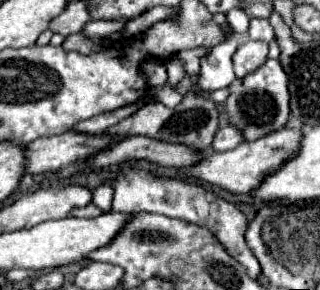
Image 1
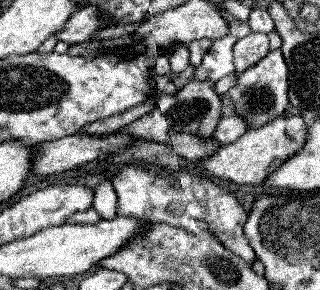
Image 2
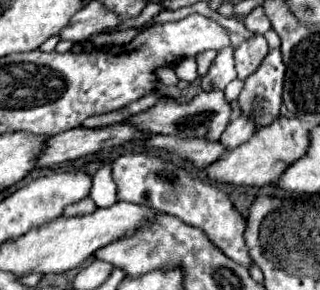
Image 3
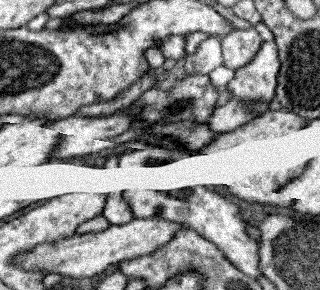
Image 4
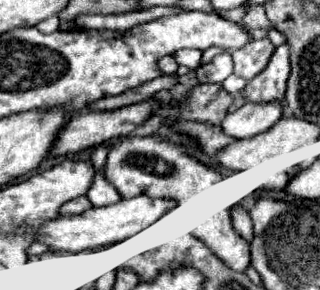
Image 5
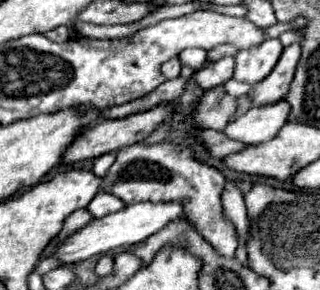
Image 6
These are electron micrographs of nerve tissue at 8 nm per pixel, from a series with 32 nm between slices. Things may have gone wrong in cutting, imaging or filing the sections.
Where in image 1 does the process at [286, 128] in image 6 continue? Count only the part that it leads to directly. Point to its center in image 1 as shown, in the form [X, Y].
[244, 169]

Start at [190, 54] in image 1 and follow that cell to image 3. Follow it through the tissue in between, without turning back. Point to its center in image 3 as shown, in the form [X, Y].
[204, 61]

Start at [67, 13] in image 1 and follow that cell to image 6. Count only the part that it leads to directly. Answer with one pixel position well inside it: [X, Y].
[105, 11]

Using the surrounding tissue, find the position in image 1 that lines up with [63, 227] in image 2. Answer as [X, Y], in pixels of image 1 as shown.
[61, 221]

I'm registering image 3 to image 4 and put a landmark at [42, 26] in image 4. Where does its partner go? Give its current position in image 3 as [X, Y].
[56, 47]

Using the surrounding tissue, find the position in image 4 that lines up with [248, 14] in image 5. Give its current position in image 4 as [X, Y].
[236, 3]

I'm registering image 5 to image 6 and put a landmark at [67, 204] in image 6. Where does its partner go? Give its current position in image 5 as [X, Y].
[65, 192]

